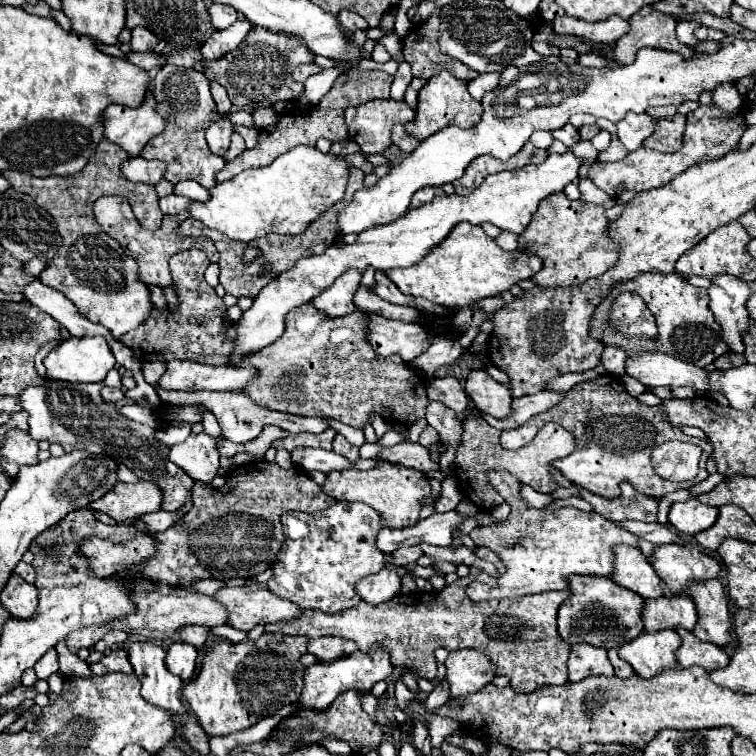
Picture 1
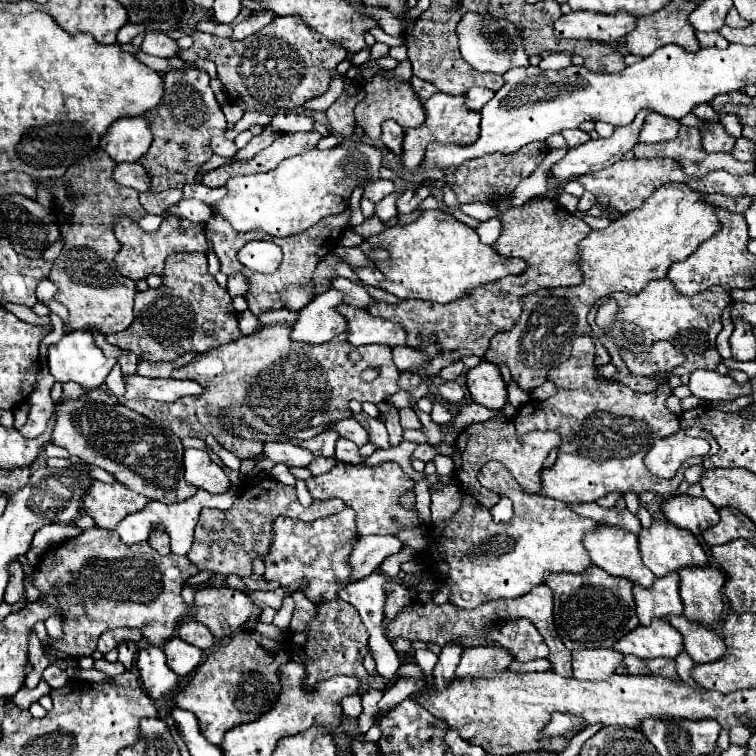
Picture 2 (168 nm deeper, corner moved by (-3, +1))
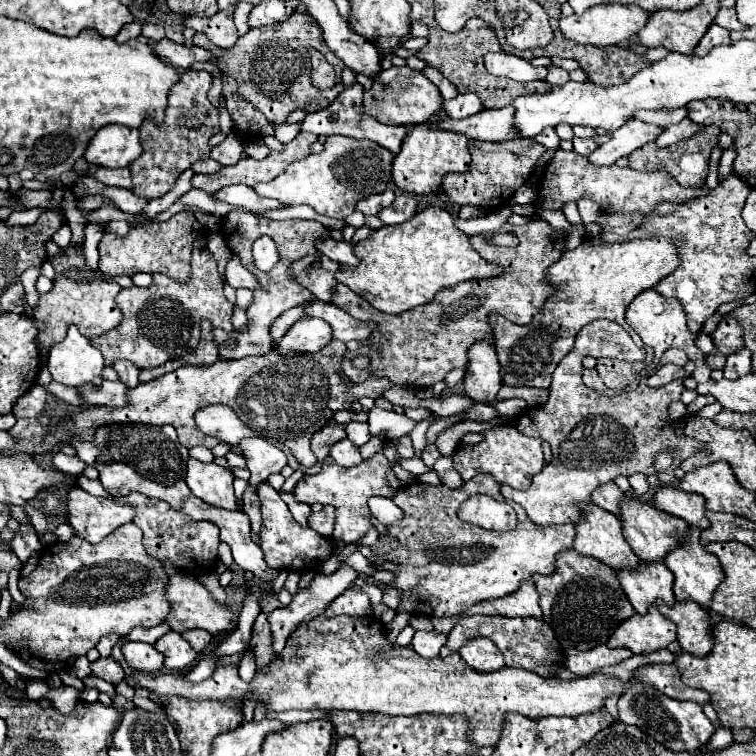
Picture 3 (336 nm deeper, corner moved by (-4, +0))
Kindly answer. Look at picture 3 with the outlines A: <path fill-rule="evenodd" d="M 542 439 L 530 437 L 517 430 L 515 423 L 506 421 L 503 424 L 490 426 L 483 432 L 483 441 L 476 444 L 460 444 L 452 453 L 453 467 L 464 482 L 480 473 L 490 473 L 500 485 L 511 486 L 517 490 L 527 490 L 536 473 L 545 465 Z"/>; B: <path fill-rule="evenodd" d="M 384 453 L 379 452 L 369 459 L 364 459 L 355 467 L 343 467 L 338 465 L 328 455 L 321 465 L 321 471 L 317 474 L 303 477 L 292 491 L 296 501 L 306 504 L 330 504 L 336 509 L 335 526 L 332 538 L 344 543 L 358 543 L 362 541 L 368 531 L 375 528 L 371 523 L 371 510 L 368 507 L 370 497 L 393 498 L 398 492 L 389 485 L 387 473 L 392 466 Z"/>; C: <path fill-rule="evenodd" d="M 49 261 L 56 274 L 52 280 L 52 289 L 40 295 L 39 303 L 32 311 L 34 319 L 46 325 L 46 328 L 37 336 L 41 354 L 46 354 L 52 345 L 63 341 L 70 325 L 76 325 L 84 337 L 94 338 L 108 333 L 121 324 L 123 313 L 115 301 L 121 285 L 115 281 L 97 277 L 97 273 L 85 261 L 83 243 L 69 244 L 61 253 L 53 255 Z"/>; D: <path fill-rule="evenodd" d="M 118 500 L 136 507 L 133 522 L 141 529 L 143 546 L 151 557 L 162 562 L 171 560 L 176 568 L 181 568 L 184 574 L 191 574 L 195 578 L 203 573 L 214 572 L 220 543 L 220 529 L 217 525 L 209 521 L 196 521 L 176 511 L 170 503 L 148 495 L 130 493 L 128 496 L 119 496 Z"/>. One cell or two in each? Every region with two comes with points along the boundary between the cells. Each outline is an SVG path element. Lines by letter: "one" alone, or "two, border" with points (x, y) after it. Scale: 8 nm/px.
A: one
B: one
C: one
D: one

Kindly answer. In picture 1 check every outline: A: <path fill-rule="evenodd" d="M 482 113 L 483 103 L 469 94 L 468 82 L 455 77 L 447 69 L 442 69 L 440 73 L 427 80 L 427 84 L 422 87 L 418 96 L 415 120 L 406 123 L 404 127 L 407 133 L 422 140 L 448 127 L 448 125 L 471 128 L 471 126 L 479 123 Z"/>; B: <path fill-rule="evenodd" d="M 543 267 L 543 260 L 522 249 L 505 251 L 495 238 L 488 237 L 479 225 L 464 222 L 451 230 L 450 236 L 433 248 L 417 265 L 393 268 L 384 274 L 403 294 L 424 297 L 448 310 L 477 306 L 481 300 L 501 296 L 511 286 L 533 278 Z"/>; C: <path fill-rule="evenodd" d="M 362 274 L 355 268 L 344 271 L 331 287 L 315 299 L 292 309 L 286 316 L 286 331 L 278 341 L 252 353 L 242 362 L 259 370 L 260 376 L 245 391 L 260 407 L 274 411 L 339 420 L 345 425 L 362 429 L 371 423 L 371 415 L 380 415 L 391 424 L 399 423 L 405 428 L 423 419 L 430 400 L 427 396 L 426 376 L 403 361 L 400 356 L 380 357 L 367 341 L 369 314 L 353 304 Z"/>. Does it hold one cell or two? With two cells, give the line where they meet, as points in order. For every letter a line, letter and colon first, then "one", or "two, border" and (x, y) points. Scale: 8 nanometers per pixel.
A: one
B: one
C: two, border (312, 301), (318, 308), (330, 316), (347, 314), (356, 308)

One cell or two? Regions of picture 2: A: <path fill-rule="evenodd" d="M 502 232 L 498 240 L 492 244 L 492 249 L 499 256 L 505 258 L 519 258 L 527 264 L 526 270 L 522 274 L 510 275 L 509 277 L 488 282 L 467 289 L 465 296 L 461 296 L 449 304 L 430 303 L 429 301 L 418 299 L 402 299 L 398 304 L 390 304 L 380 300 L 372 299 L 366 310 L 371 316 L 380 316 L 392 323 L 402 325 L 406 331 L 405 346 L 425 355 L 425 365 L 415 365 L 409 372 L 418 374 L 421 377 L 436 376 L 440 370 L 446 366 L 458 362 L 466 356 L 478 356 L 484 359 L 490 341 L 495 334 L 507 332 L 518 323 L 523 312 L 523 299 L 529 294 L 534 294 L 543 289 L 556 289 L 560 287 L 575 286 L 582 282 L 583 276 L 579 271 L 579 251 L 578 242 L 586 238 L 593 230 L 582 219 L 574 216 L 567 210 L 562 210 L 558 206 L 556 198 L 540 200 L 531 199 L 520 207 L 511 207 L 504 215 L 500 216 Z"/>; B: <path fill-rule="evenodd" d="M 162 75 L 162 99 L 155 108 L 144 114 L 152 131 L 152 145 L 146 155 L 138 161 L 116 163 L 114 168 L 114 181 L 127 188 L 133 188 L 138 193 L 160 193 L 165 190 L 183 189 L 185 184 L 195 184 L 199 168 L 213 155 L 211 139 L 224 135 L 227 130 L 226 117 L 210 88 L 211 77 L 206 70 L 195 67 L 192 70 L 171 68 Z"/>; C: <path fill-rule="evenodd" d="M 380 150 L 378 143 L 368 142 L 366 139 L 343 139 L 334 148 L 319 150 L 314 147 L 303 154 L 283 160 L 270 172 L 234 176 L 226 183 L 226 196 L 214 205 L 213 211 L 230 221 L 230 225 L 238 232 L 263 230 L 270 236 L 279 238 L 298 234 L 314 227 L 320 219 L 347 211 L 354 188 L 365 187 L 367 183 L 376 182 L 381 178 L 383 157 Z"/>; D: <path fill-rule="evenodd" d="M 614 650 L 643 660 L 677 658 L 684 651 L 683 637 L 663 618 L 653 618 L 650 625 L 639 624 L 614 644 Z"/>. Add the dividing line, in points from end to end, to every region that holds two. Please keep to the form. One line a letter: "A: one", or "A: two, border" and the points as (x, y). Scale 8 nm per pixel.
A: one
B: two, border (138, 161), (149, 178), (149, 190)
C: one
D: one

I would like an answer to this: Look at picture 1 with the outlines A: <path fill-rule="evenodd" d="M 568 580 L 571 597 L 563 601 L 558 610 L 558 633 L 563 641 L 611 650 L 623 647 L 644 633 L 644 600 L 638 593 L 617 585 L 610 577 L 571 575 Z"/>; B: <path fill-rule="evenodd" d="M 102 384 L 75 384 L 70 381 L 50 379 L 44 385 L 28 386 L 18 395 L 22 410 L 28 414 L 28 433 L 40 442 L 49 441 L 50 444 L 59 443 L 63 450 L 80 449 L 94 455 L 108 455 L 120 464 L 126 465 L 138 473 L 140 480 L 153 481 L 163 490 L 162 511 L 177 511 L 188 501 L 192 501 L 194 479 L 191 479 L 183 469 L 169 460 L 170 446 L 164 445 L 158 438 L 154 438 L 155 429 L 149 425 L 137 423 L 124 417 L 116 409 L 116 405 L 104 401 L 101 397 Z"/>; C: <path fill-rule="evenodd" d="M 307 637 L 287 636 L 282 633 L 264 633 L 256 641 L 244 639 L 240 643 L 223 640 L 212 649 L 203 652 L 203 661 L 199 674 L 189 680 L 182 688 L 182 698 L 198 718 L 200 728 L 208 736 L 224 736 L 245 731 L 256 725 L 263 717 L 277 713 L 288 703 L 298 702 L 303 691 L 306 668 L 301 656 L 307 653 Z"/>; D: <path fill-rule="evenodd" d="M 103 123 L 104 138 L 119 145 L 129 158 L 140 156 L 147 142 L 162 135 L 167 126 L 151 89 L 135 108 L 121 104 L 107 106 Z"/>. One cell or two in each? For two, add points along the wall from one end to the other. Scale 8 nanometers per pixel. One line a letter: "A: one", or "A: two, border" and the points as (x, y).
A: one
B: one
C: one
D: one

